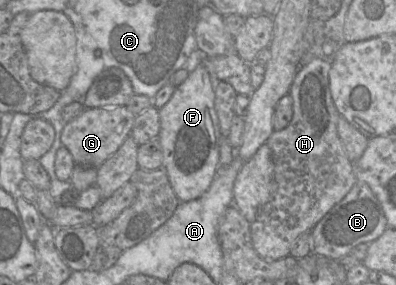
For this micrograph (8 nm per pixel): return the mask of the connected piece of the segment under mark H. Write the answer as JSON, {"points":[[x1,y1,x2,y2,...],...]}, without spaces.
{"points":[[318,58,300,67,290,89,293,99,292,120,283,130,274,131,266,143,271,149,274,164,274,193,260,209,250,228,253,247,258,255,266,260,279,260,289,256,296,239,304,232,311,231,337,203,344,199,357,181,353,162,349,160,338,135,337,123,340,113,330,90,331,67,332,63]]}

